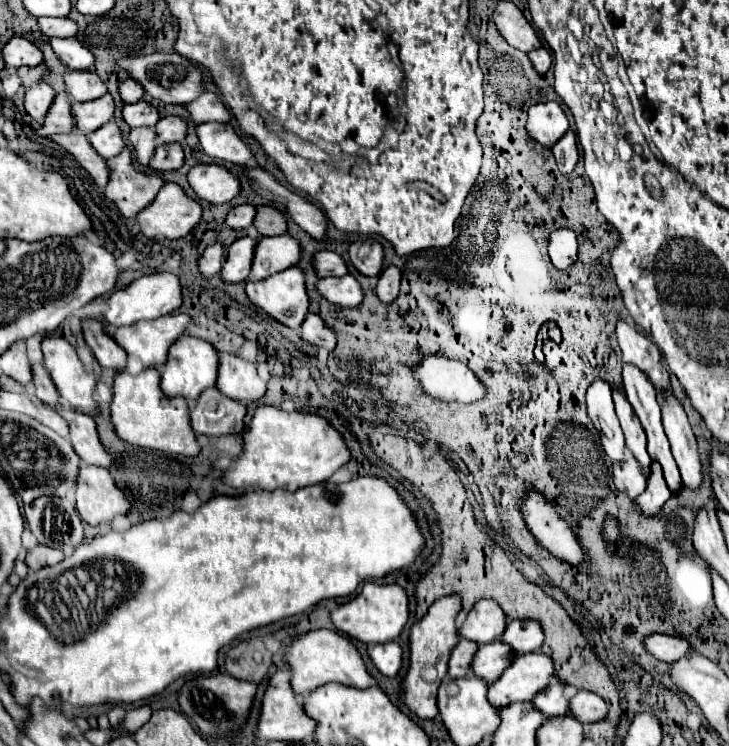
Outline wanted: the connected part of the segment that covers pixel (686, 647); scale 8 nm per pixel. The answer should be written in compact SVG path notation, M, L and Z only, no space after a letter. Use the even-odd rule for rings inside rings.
M650 635L646 639L646 647L654 657L658 657L666 663L674 663L682 655L692 653L690 641L684 637L678 637L678 635Z

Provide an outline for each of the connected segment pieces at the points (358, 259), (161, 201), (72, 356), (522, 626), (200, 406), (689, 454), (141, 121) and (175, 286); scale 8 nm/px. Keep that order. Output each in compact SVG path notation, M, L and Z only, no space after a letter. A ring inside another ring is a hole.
M362 237L350 245L350 263L362 273L376 277L382 273L384 247L374 237Z
M166 183L156 201L138 213L138 221L148 239L180 239L200 223L202 211L202 205L188 197L178 183Z
M46 337L42 341L44 365L52 375L54 385L62 399L72 403L76 411L98 415L98 403L94 401L96 379L92 373L86 373L82 361L76 355L76 349L62 337Z
M512 619L508 621L502 641L508 643L516 655L538 651L544 643L542 625L534 623L534 619Z
M206 389L198 397L198 403L190 413L194 431L210 437L224 433L242 433L244 417L246 405L222 395L218 389Z
M672 395L660 397L660 407L662 407L664 431L668 435L672 455L678 463L684 487L698 489L704 481L704 473L702 473L702 463L698 453L698 441L688 423L686 411Z
M138 101L138 103L128 103L124 105L124 111L122 111L122 117L124 121L130 125L130 127L154 127L160 119L158 115L158 109L146 101Z
M158 271L158 273L152 273L152 275L144 275L136 281L132 281L128 287L120 289L120 291L114 291L110 295L110 301L108 301L108 311L104 313L106 321L116 325L116 327L122 327L122 325L132 325L132 323L138 323L142 319L158 319L158 317L164 317L168 313L172 313L174 309L178 309L182 305L182 285L180 285L180 279L174 275L174 273L164 273L164 271Z

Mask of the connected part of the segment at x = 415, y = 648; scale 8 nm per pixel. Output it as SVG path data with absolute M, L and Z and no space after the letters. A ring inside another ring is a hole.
M446 595L438 601L434 601L428 609L428 613L412 625L410 633L410 669L400 683L400 697L408 705L408 709L420 717L420 719L432 719L438 715L438 687L442 679L448 675L448 659L450 651L458 645L458 625L456 617L462 611L462 597L460 595Z

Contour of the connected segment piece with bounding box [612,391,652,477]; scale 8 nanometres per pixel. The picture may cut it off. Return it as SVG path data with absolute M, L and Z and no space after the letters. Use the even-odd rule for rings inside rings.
M612 391L614 395L614 405L616 405L616 415L620 419L624 437L626 437L626 447L632 451L632 455L638 459L638 463L642 463L642 473L646 477L650 477L650 455L646 451L646 433L638 421L638 417L632 411L632 405L628 403L626 395L620 391Z

